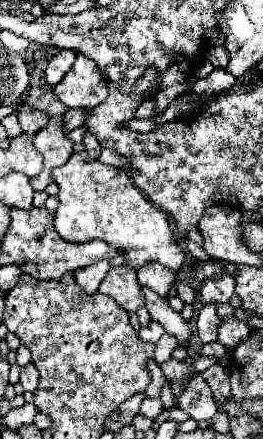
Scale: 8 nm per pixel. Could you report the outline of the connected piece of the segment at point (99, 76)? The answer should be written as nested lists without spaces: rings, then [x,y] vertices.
[[[78,54],[72,70],[54,88],[56,96],[68,108],[96,108],[108,98],[106,76],[98,64],[84,54]]]

